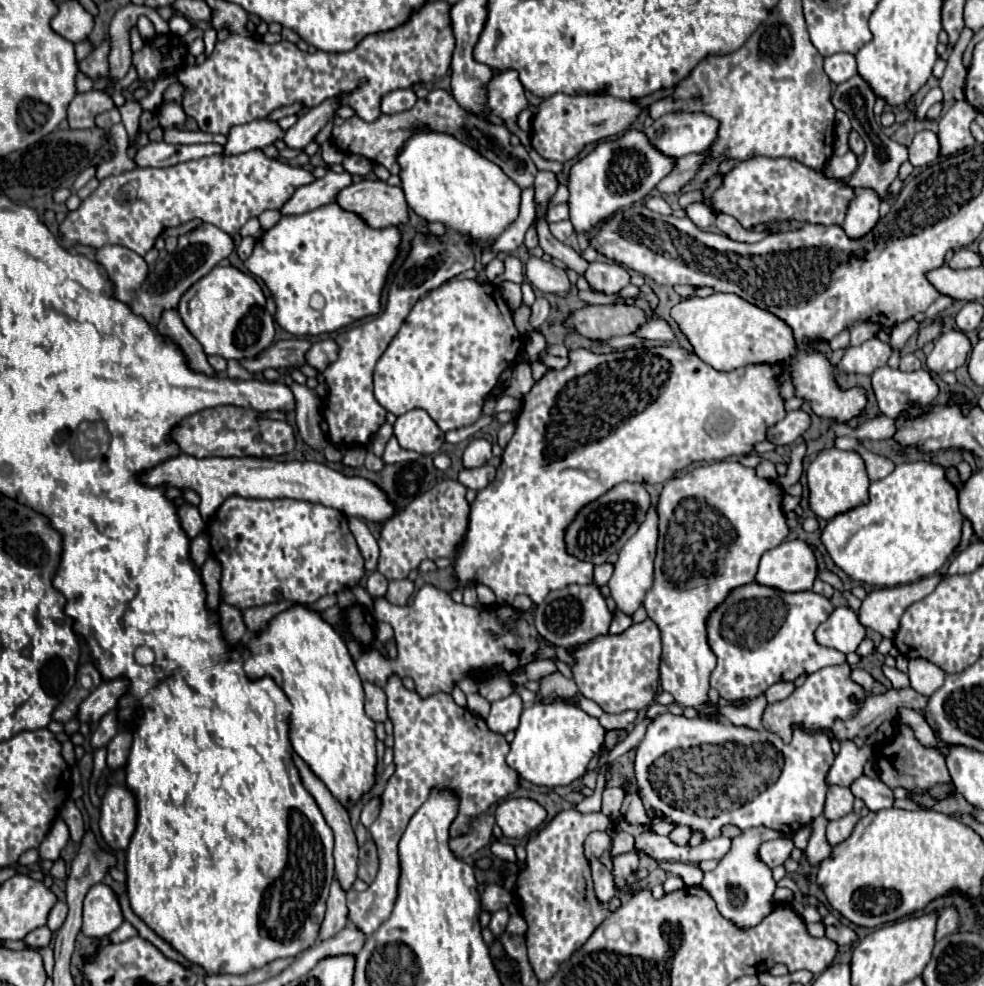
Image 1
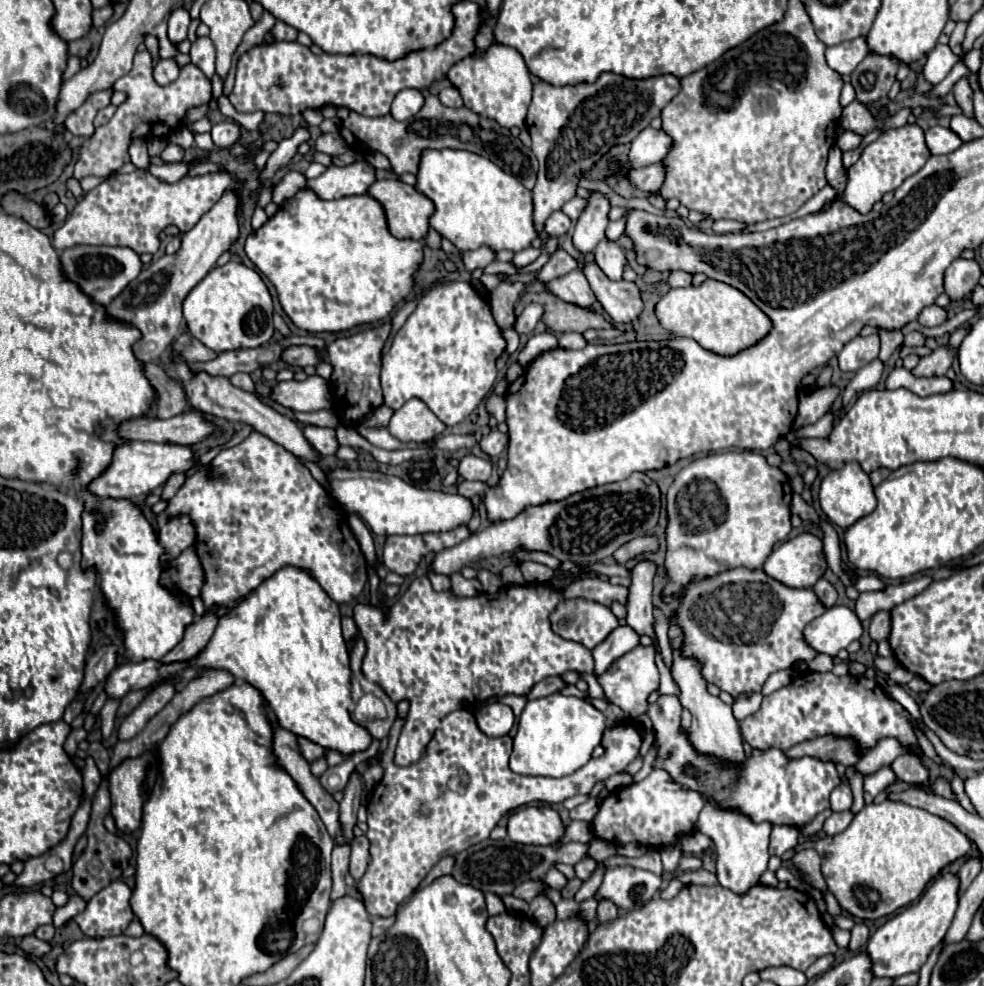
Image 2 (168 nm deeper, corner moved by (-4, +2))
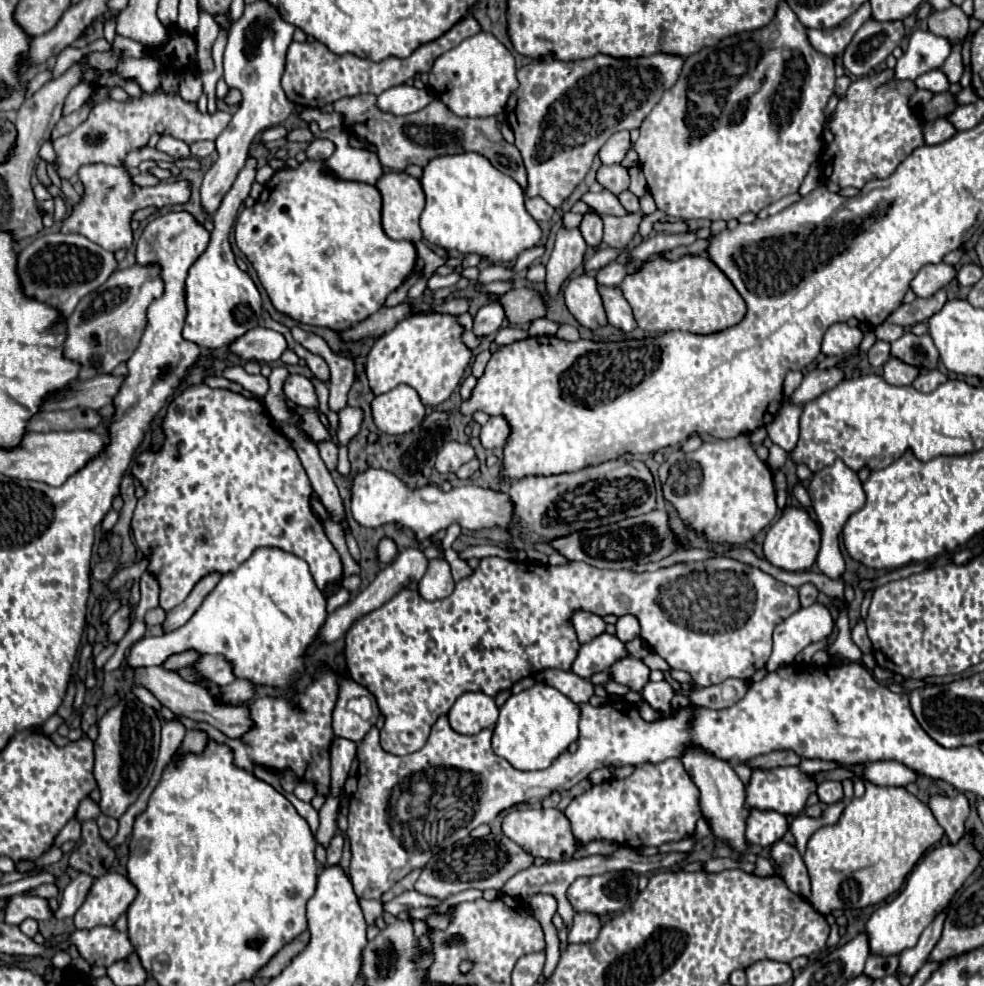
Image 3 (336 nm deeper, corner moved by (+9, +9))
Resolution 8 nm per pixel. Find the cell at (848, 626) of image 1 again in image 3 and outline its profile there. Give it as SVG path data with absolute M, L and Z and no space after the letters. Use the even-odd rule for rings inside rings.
M813 604L797 610L773 632L773 654L767 662L767 670L773 672L781 666L793 664L795 656L809 644L825 640L833 630L833 618L829 608L823 604Z

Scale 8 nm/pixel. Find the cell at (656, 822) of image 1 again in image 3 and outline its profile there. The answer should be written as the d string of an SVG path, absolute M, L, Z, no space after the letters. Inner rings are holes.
M669 758L659 764L637 766L625 780L607 780L591 786L587 792L571 800L565 816L571 822L573 834L583 844L611 840L639 850L691 838L695 834L695 824L703 814L699 806L699 788L685 772L683 762L679 758ZM681 782L685 782L685 786Z

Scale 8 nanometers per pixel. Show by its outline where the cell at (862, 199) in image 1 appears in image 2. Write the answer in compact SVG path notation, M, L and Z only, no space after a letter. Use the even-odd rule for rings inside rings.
M904 125L900 129L890 129L882 133L874 143L870 143L864 149L862 157L858 159L858 163L848 169L848 183L840 197L846 205L866 215L872 211L872 207L878 201L882 201L882 195L886 191L898 189L906 177L920 171L928 157L930 153L928 153L928 147L924 145L924 133L918 125Z

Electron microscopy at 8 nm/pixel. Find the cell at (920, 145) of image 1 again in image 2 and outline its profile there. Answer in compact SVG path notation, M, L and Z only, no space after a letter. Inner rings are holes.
M936 125L926 131L926 145L932 155L946 155L946 153L956 151L962 145L962 141L950 129Z

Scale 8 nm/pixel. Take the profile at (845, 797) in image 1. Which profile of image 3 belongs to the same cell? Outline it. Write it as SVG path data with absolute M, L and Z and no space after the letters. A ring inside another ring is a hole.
M831 780L821 782L817 786L817 796L825 804L835 804L835 802L843 800L843 786L839 782L831 782Z

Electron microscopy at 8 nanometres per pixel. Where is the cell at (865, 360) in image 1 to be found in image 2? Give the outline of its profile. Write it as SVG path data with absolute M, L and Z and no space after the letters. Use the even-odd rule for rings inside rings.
M868 335L868 337L856 337L838 355L838 365L840 371L858 371L862 365L872 363L878 359L880 353L880 337L878 335Z

